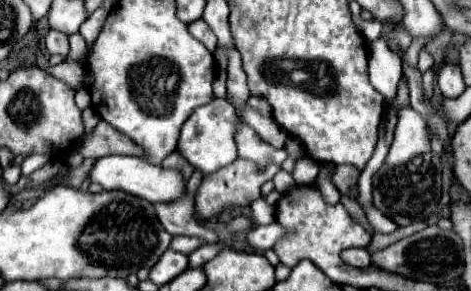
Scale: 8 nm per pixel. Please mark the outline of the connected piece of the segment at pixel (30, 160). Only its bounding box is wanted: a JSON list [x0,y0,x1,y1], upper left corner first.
[21,154,51,176]

